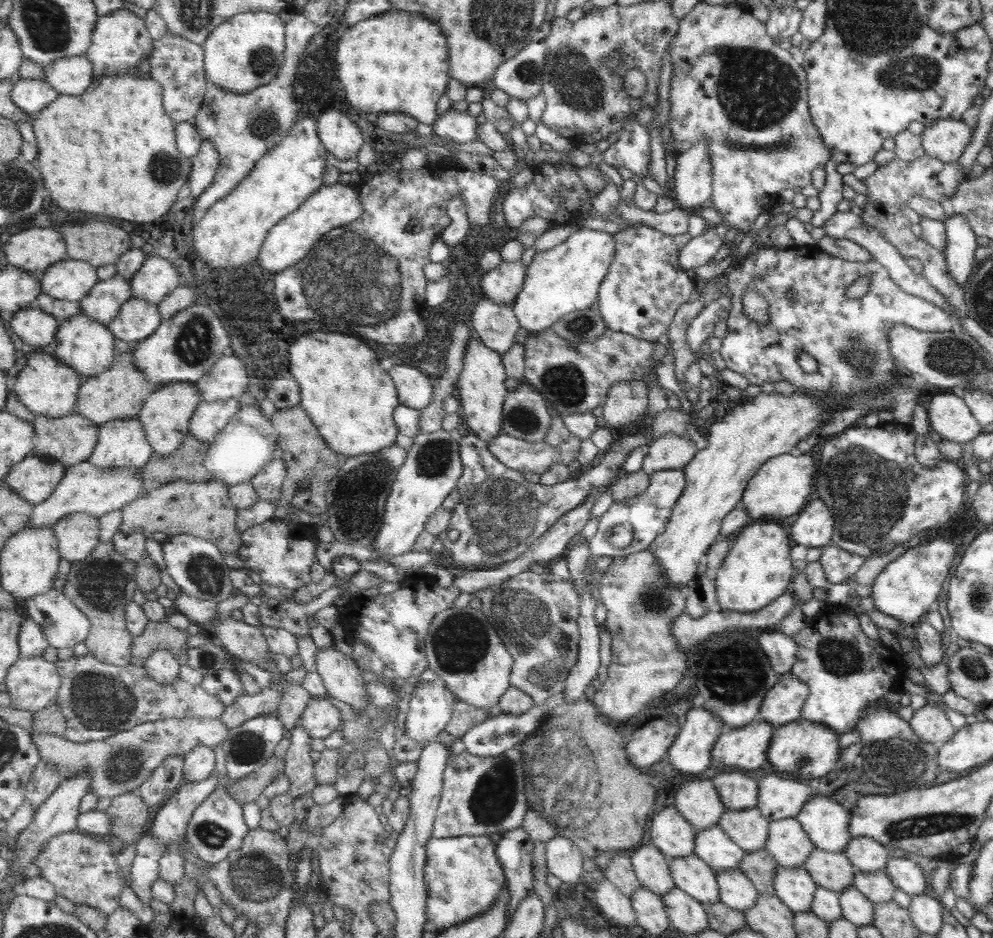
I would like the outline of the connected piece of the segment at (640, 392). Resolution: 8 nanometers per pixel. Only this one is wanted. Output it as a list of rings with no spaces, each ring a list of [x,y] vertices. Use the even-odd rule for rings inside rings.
[[[640,380],[615,383],[604,407],[604,421],[615,430],[627,430],[643,420],[650,407],[648,383]]]

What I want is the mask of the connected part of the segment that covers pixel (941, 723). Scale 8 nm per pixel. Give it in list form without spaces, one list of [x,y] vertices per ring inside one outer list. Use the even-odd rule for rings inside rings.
[[[926,704],[914,710],[908,723],[921,740],[930,742],[934,746],[943,744],[956,730],[949,723],[944,711],[933,704]]]

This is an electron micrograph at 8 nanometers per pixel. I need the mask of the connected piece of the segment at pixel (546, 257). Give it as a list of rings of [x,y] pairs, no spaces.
[[[587,228],[573,229],[566,241],[536,253],[528,266],[524,289],[513,304],[522,328],[529,334],[553,328],[565,316],[596,308],[603,279],[614,263],[618,240],[613,234]]]

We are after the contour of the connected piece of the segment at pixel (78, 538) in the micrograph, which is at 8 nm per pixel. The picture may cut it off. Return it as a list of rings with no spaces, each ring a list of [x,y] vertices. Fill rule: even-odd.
[[[75,513],[61,519],[53,528],[62,558],[71,564],[85,560],[100,544],[100,519],[92,514]]]

